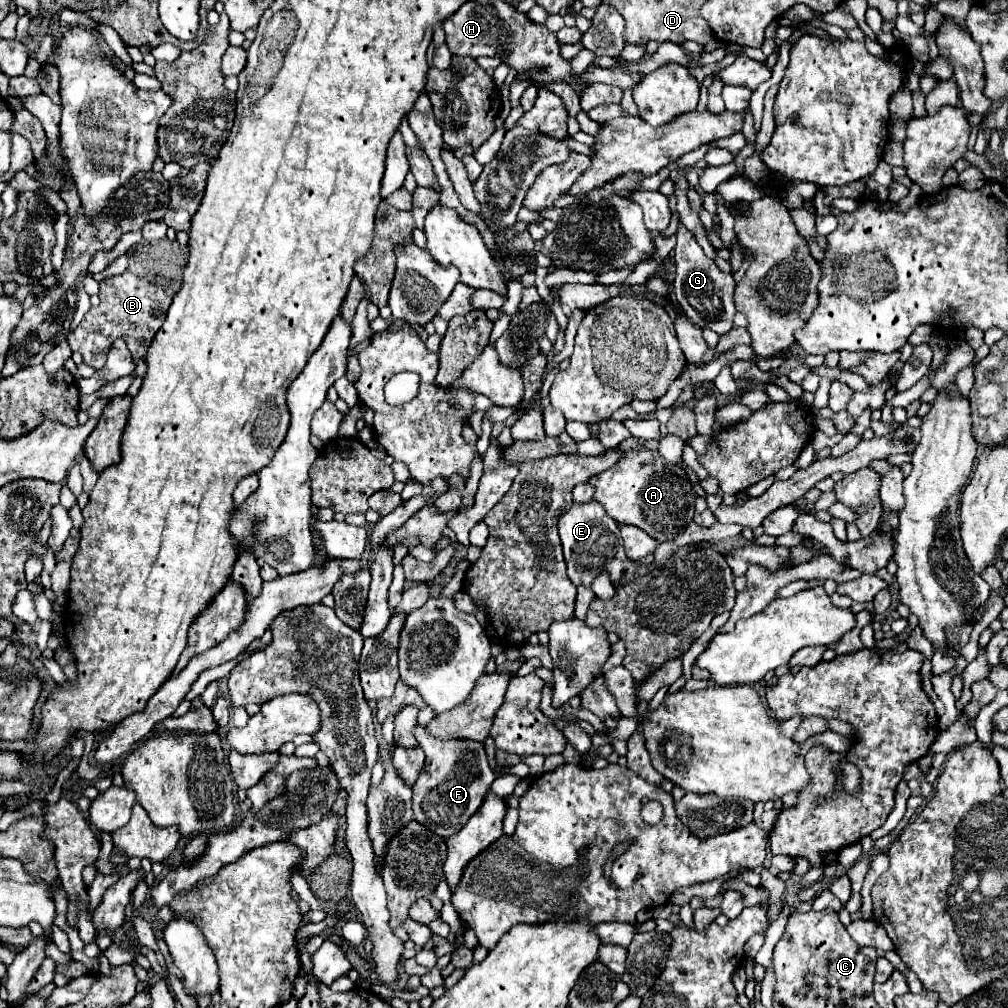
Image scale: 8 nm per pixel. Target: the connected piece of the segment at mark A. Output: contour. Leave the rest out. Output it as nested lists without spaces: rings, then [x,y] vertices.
[[[655,450],[627,452],[615,468],[609,468],[589,480],[595,486],[595,500],[619,524],[631,524],[645,530],[657,542],[673,540],[681,534],[695,514],[695,492],[679,466],[669,464]]]

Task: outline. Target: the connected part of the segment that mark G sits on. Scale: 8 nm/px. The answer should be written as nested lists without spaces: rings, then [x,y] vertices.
[[[681,222],[677,226],[677,246],[675,246],[675,282],[673,282],[673,294],[679,304],[679,308],[687,314],[687,318],[701,326],[711,328],[713,332],[727,334],[731,330],[731,322],[735,316],[735,304],[733,304],[733,290],[735,282],[729,272],[721,272],[711,258],[707,258],[701,250],[701,246],[695,242],[693,232],[689,232]]]

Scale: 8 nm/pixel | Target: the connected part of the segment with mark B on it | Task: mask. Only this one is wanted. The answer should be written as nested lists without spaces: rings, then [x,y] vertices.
[[[123,272],[119,276],[111,276],[105,278],[101,282],[101,304],[97,308],[91,308],[83,322],[71,332],[71,336],[67,336],[67,342],[71,346],[73,352],[79,352],[83,356],[83,362],[93,366],[95,370],[103,368],[105,364],[105,356],[109,352],[109,348],[113,346],[113,342],[117,338],[123,338],[127,342],[127,348],[133,356],[133,360],[139,360],[147,354],[151,340],[155,338],[157,330],[161,328],[167,310],[171,306],[171,300],[177,292],[179,284],[151,284],[149,280],[135,276],[131,272]]]

